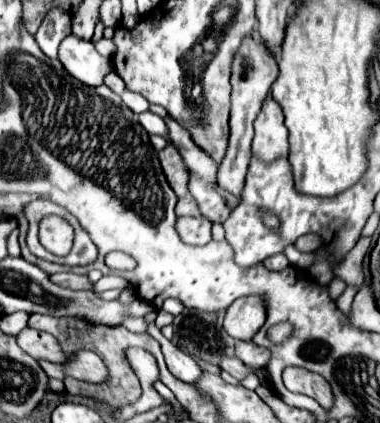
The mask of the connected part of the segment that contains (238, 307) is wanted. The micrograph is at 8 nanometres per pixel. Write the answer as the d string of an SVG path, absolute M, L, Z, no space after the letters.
M245 296L235 300L225 314L223 328L235 340L251 340L267 320L267 302L263 296Z

